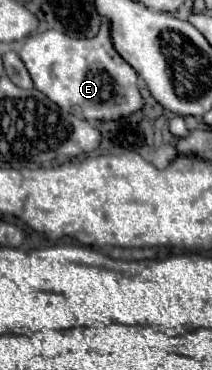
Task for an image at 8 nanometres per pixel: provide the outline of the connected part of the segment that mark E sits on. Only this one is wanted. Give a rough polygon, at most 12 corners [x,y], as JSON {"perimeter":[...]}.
{"perimeter":[[107,23],[91,39],[33,33],[35,87],[85,121],[143,109]]}

